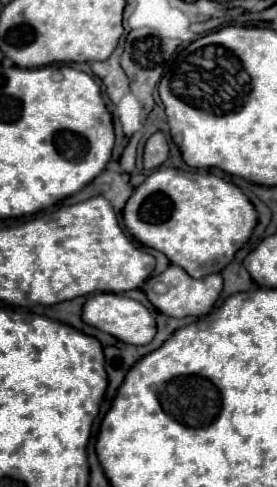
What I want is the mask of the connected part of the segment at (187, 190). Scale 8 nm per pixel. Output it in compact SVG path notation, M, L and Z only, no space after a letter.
M157 169L129 197L123 223L143 245L167 255L193 279L219 273L247 243L257 225L257 211L243 191L207 170Z

